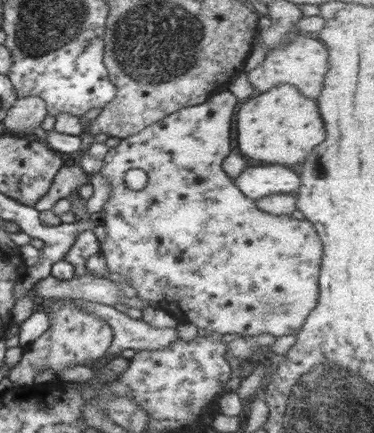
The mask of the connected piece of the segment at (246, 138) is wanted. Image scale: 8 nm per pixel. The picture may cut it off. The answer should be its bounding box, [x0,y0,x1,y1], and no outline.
[236,84,324,165]

